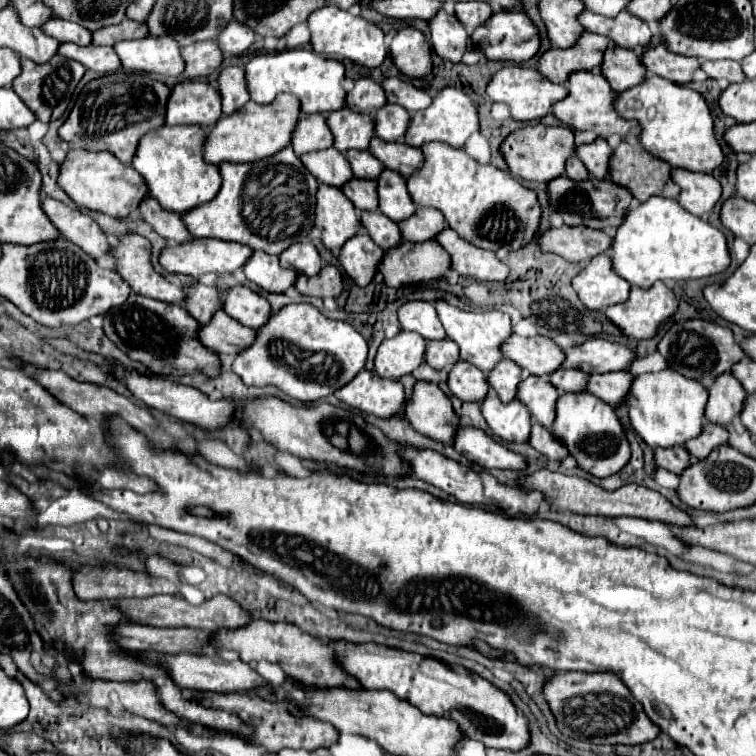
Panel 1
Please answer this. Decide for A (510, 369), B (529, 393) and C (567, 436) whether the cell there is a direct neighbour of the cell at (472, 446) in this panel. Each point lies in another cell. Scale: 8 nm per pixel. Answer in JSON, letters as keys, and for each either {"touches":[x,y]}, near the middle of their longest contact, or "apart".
{"A":"apart","B":"apart","C":"apart"}

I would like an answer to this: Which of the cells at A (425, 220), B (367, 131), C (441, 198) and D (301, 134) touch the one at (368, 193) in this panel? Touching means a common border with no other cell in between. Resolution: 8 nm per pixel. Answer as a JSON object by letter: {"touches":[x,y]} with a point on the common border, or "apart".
{"A":"apart","B":"apart","C":"apart","D":"apart"}

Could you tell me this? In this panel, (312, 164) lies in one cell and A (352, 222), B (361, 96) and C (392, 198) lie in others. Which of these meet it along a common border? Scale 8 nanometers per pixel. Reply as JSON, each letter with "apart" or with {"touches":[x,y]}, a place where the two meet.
{"A":{"touches":[329,184]},"B":"apart","C":"apart"}

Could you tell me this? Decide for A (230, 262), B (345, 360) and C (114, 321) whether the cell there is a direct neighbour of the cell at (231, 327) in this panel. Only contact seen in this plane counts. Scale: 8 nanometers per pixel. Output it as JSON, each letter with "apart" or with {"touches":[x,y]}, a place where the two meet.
{"A":"apart","B":{"touches":[248,344]},"C":{"touches":[203,344]}}

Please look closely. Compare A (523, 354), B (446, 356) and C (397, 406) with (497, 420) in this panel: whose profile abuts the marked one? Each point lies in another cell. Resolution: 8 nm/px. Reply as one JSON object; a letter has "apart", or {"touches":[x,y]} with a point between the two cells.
{"A":"apart","B":"apart","C":"apart"}

